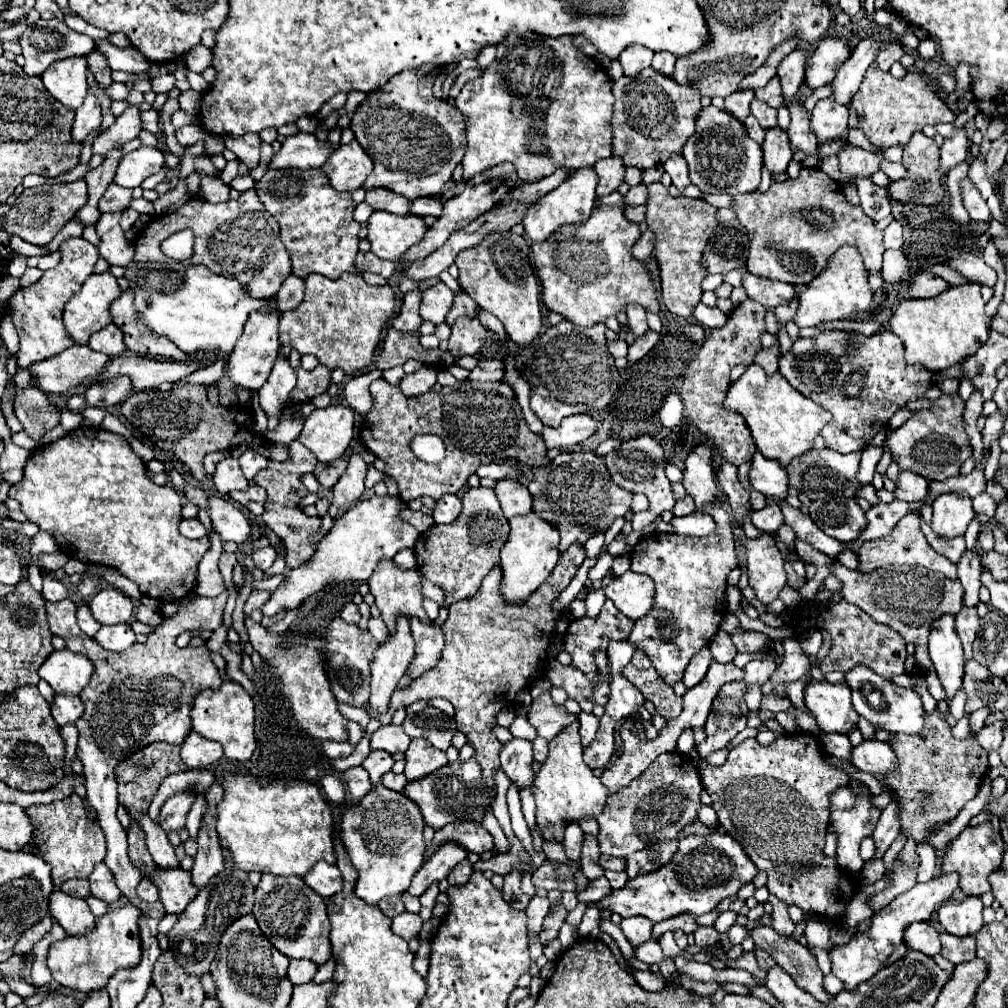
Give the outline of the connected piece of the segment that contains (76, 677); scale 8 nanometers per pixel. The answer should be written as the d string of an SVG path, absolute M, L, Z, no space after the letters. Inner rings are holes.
M54 650L38 670L40 678L46 680L56 692L66 692L80 696L90 684L94 674L94 664L76 652Z

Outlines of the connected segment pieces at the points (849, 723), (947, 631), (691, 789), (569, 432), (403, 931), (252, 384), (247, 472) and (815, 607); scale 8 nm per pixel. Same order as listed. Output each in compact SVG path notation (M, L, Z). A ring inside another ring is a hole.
M812 680L806 686L806 706L818 720L822 732L848 734L858 726L858 712L852 706L852 692L846 684Z
M940 616L932 624L928 654L946 690L946 700L950 702L956 696L956 692L962 688L962 672L964 672L962 644L956 636L952 616Z
M666 752L658 756L626 788L610 794L606 810L598 816L600 852L626 858L632 852L648 848L650 844L674 840L674 836L678 836L686 824L694 824L698 818L698 810L702 806L702 790L704 784L700 772L692 764L690 756L678 752Z
M576 414L564 418L558 428L544 428L542 436L546 448L568 450L590 438L594 432L596 432L596 420L590 414Z
M402 912L398 916L392 918L392 930L396 936L404 938L404 940L412 940L414 936L418 936L422 928L422 918L418 914L412 912Z
M252 312L246 326L244 334L238 340L230 360L228 360L228 380L234 382L234 386L242 386L248 390L260 390L262 384L268 380L274 360L278 356L278 316L276 314L262 314L262 312Z
M246 450L242 456L240 456L240 466L242 466L242 472L248 480L252 480L260 470L264 470L268 466L268 458L254 452L254 450Z
M810 600L802 606L796 606L790 614L790 626L794 628L794 636L800 636L806 630L826 630L832 638L832 646L826 654L826 658L816 664L822 674L828 672L848 672L850 668L862 664L874 670L876 674L884 678L894 678L904 674L904 660L906 660L906 642L904 638L894 632L886 624L876 624L866 612L862 612L858 606L840 600L836 604L820 604L818 600Z

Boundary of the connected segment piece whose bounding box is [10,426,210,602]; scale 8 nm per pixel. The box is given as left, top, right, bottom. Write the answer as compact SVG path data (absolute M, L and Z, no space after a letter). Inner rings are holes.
M100 426L76 428L56 442L38 446L24 466L24 478L10 488L10 498L20 502L20 510L30 522L56 538L68 558L112 566L136 582L142 594L162 602L180 600L194 590L198 562L210 548L208 540L188 540L178 532L184 500L176 488L154 484L146 474L146 462L132 450L130 442Z

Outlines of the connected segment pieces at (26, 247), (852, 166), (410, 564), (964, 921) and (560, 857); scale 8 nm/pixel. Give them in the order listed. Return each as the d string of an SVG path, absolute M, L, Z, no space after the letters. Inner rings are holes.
M10 236L10 248L14 250L15 254L24 256L44 256L44 254L50 254L48 250L44 250L44 246L34 246L34 244L28 244L24 242L22 238L18 236Z
M846 146L846 150L838 152L842 180L840 186L856 184L856 178L870 178L880 170L880 162L898 162L902 160L902 148L886 148L882 154L872 154L856 146Z
M413 549L399 551L393 558L395 564L405 570L417 568L416 555Z
M968 896L962 902L948 900L938 910L938 920L942 928L954 936L976 934L982 928L982 900L978 896Z
M544 842L542 851L549 860L554 860L554 862L564 862L564 864L572 864L570 858L566 858L566 854L564 854L562 844L558 844L558 842Z

